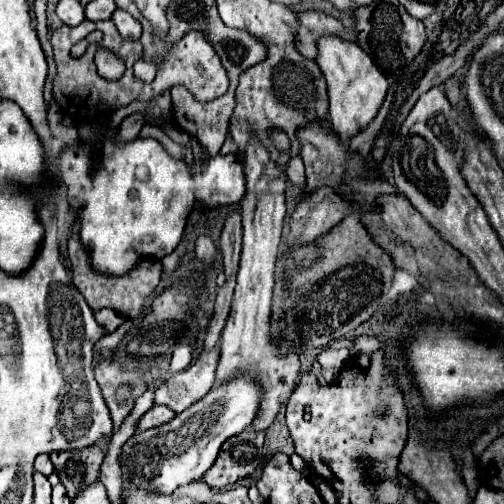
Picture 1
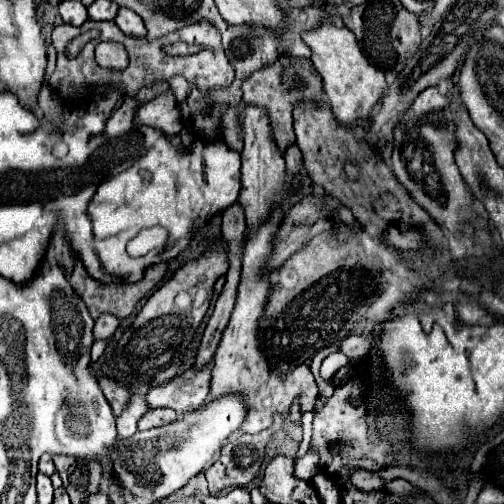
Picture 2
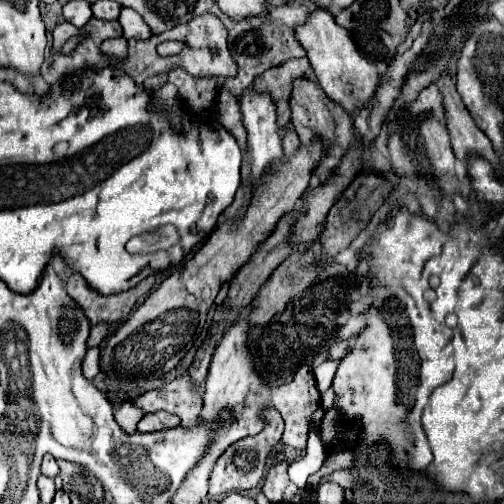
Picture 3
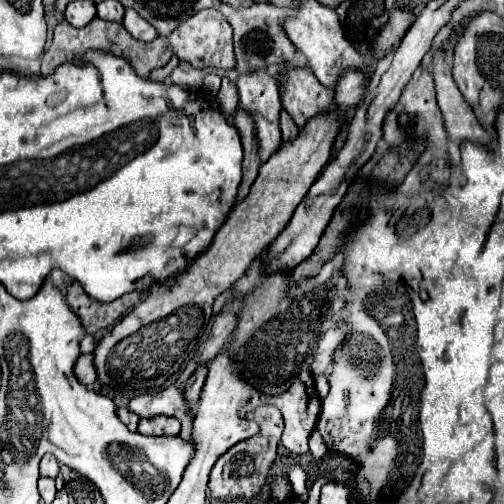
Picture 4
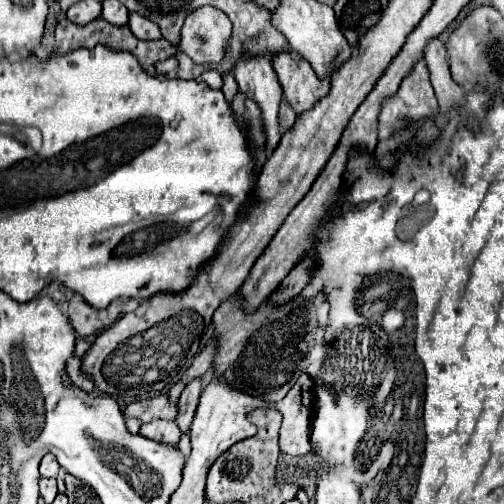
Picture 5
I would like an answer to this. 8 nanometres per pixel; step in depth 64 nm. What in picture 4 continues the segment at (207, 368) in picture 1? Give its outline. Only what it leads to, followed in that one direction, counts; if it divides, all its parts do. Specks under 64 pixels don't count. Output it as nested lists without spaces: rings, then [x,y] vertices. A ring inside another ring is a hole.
[[[168,386],[156,394],[142,394],[130,400],[128,408],[142,418],[150,418],[156,414],[176,416],[182,422],[182,438],[188,440],[194,426],[194,412],[188,408],[188,400],[182,388]]]

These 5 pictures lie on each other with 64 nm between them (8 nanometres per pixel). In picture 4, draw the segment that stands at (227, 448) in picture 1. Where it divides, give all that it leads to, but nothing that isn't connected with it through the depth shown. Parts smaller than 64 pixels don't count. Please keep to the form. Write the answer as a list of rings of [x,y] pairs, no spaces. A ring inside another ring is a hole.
[[[259,406],[254,412],[251,413],[251,418],[257,422],[260,431],[252,438],[242,440],[240,444],[234,444],[224,456],[218,458],[218,462],[214,464],[212,472],[210,472],[210,482],[208,482],[208,494],[210,498],[252,498],[260,492],[270,464],[276,458],[276,448],[282,436],[282,414],[276,406]]]

